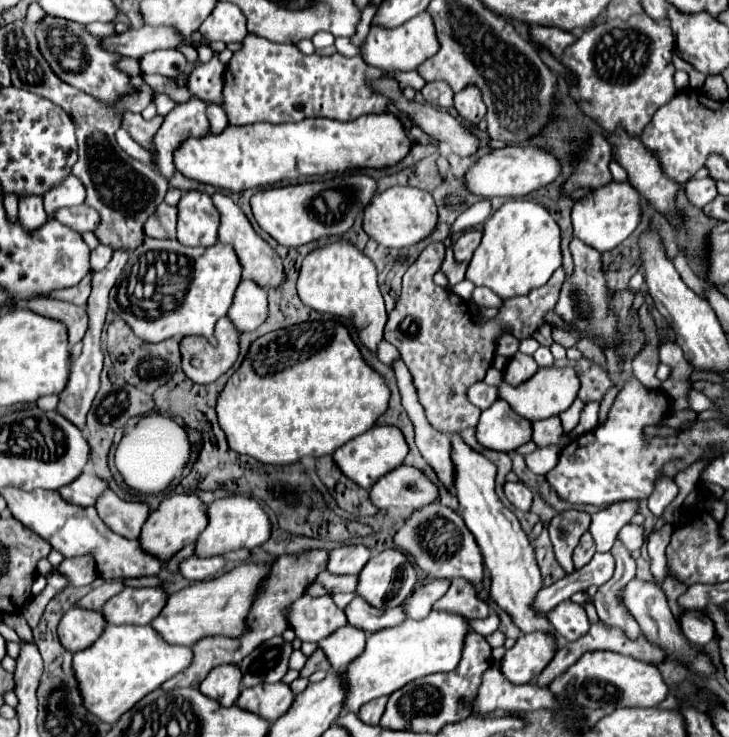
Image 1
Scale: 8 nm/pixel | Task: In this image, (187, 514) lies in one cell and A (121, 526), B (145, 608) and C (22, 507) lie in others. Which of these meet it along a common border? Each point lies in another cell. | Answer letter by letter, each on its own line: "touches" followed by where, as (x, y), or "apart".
A: touches (143, 525)
B: apart
C: touches (149, 553)

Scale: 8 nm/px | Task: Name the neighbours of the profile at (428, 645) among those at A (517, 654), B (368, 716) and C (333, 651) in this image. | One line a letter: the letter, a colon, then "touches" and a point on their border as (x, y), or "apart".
A: apart
B: touches (371, 700)
C: touches (357, 655)

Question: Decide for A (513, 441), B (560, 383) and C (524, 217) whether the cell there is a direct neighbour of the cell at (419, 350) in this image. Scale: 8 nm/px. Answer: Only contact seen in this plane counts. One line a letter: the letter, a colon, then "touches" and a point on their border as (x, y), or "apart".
A: touches (478, 418)
B: touches (487, 371)
C: touches (534, 288)

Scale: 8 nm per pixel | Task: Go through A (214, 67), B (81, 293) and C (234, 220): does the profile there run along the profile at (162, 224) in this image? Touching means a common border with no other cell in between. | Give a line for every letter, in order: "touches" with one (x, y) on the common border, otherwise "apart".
A: apart
B: apart
C: apart

